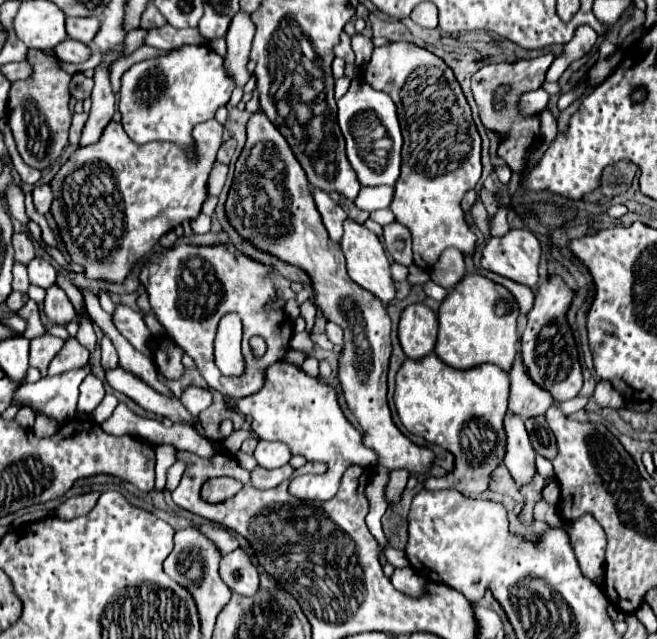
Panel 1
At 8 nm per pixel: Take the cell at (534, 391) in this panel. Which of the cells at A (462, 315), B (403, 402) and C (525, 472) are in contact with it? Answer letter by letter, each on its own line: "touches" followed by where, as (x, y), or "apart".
A: touches (512, 362)
B: touches (509, 391)
C: touches (516, 414)

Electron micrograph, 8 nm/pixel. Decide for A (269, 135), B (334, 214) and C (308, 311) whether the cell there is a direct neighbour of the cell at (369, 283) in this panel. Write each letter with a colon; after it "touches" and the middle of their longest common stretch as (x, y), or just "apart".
A: touches (353, 280)
B: touches (343, 229)
C: apart

